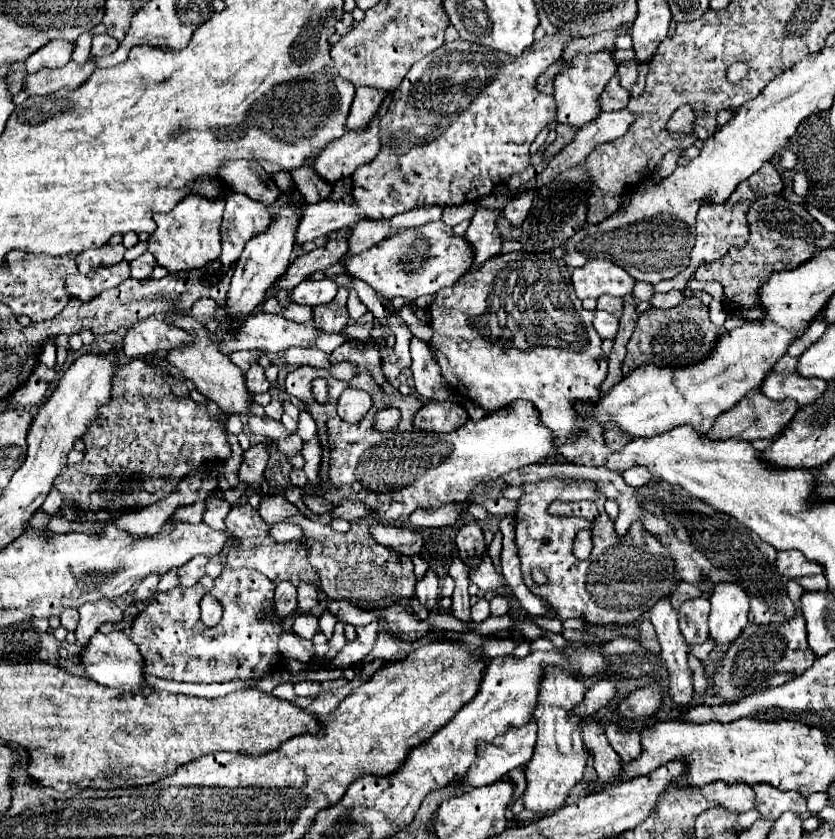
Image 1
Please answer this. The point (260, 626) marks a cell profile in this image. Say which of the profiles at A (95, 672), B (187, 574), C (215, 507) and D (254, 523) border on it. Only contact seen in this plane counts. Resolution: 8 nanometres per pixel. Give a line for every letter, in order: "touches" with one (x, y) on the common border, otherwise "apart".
A: touches (136, 644)
B: touches (189, 586)
C: apart
D: touches (254, 570)

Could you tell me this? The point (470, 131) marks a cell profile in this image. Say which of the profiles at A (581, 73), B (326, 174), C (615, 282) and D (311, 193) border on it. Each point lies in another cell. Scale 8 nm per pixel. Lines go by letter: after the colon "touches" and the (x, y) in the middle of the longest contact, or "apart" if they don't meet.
A: touches (555, 106)
B: touches (378, 138)
C: apart
D: touches (317, 202)

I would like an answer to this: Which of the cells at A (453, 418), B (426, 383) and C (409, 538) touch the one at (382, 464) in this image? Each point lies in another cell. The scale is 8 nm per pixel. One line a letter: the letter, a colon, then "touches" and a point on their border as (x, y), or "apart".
A: touches (434, 432)
B: touches (419, 396)
C: touches (388, 523)

